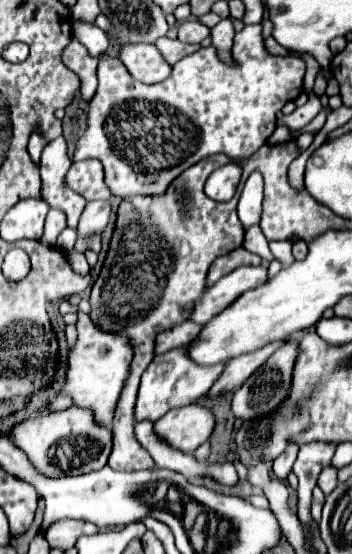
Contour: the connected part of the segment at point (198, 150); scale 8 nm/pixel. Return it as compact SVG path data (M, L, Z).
M76 23L76 39L80 39L80 43L84 43L84 47L90 51L90 55L98 57L100 59L100 67L98 67L98 91L96 95L92 97L90 101L90 113L88 113L88 129L86 133L78 139L76 148L72 158L72 162L80 161L81 158L96 158L102 165L104 165L104 177L106 177L106 185L110 187L112 195L116 199L126 199L126 197L134 197L134 195L148 195L148 197L154 197L154 195L164 195L164 191L168 189L168 183L172 179L176 179L182 171L186 171L188 167L192 167L194 163L198 163L200 159L206 159L210 155L216 155L216 153L224 153L228 155L233 161L234 165L240 167L240 179L242 175L242 167L237 163L237 160L247 159L258 151L266 139L274 133L276 129L276 111L280 111L288 101L294 101L300 93L302 93L302 81L304 81L304 73L306 73L306 63L300 55L288 55L288 57L280 57L280 55L272 55L268 53L266 45L264 45L264 37L262 37L262 25L246 25L242 31L238 31L234 35L234 45L232 45L232 65L230 63L224 63L216 49L214 47L202 47L200 51L192 53L192 55L186 55L184 59L180 59L174 69L172 69L172 75L162 81L162 83L156 83L156 85L146 85L146 83L140 83L136 79L132 79L132 75L128 73L128 69L124 67L124 63L120 63L120 59L116 57L110 57L108 53L104 53L110 45L106 33L96 27L96 23Z

